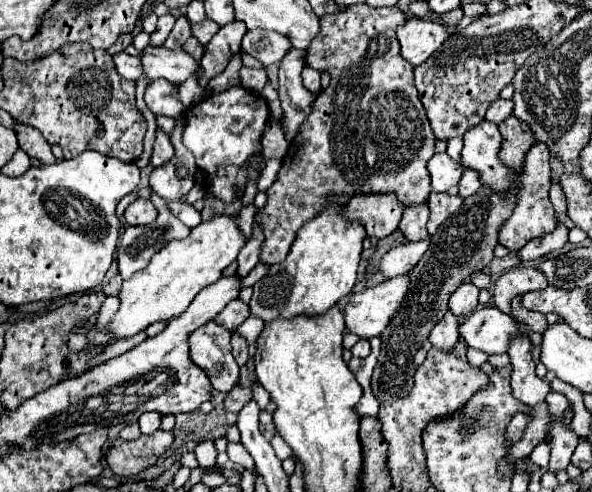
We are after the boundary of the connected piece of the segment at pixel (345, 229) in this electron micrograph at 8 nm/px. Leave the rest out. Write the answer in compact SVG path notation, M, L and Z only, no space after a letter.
M336 197L324 213L310 219L298 231L288 257L282 263L272 265L268 273L254 285L254 295L248 303L252 315L266 323L278 317L318 317L352 291L362 253L362 239L366 233L362 225L340 217L340 209L346 201L348 197Z

